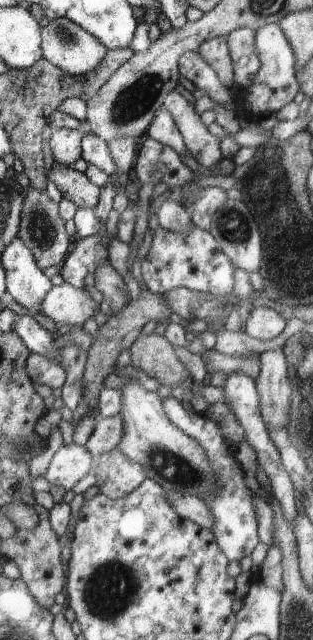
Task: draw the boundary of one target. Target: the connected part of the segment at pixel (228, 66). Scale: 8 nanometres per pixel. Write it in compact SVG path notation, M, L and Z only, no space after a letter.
M215 37L201 43L196 50L208 66L220 78L220 81L228 88L234 87L234 70L229 54L229 47L225 37Z

